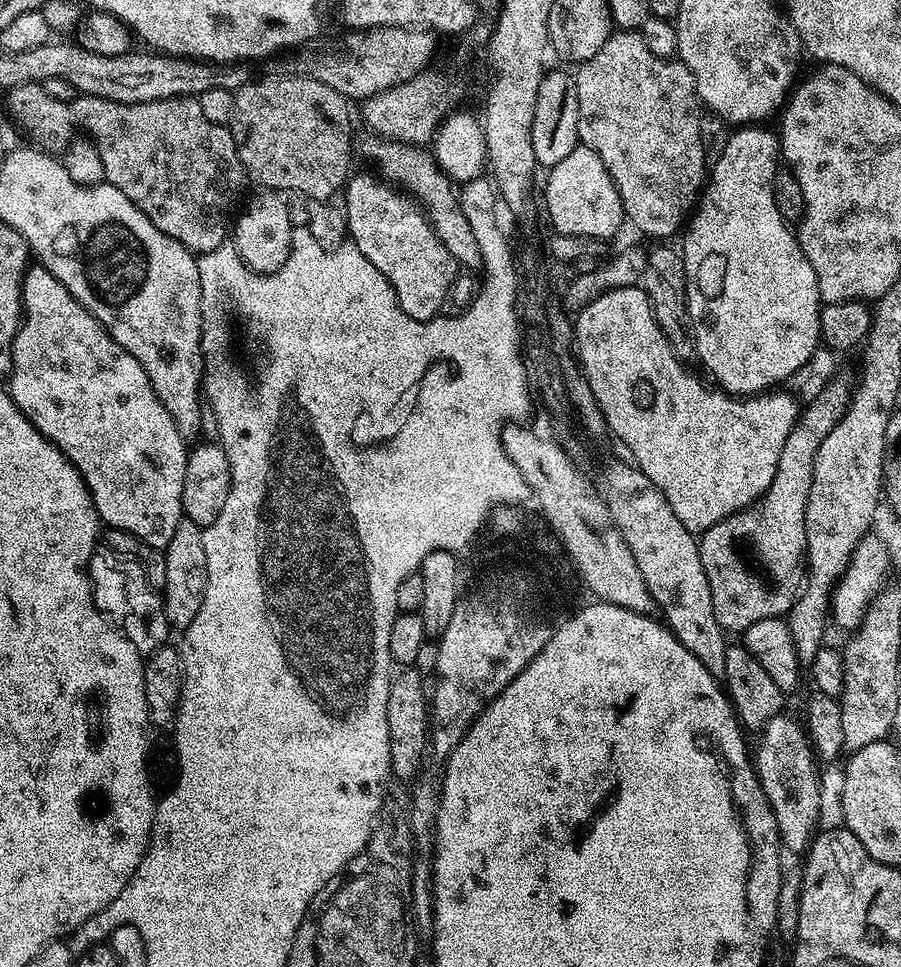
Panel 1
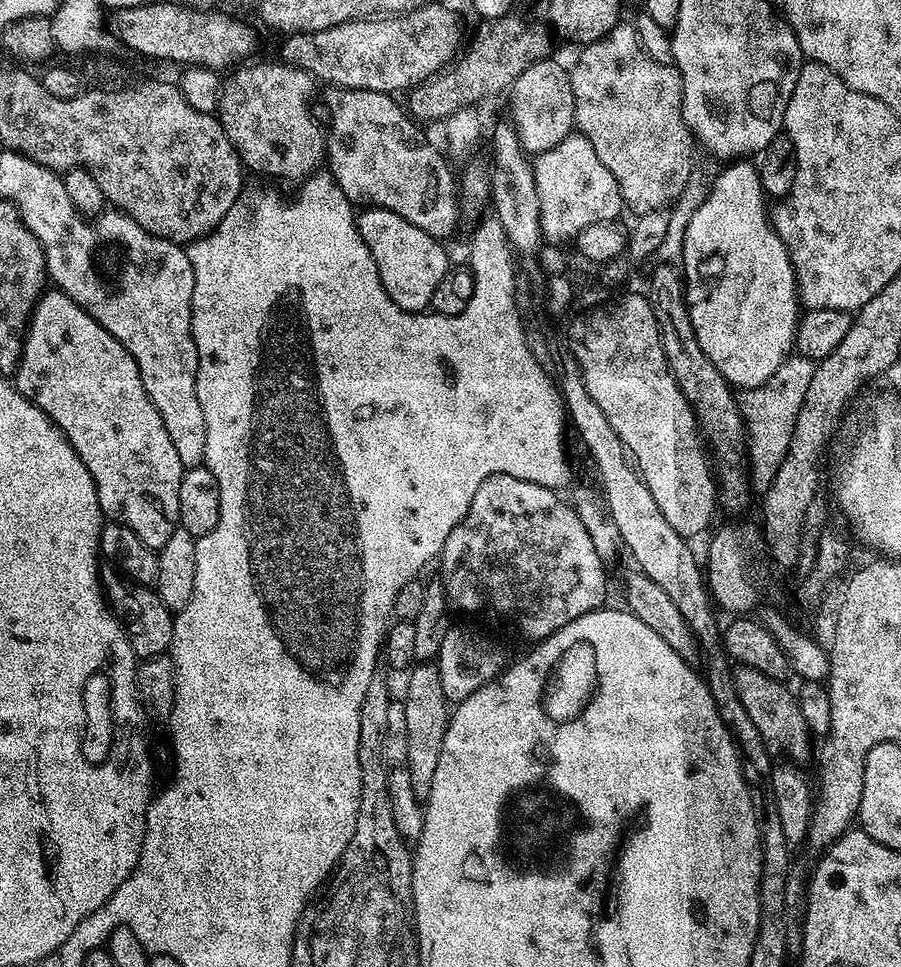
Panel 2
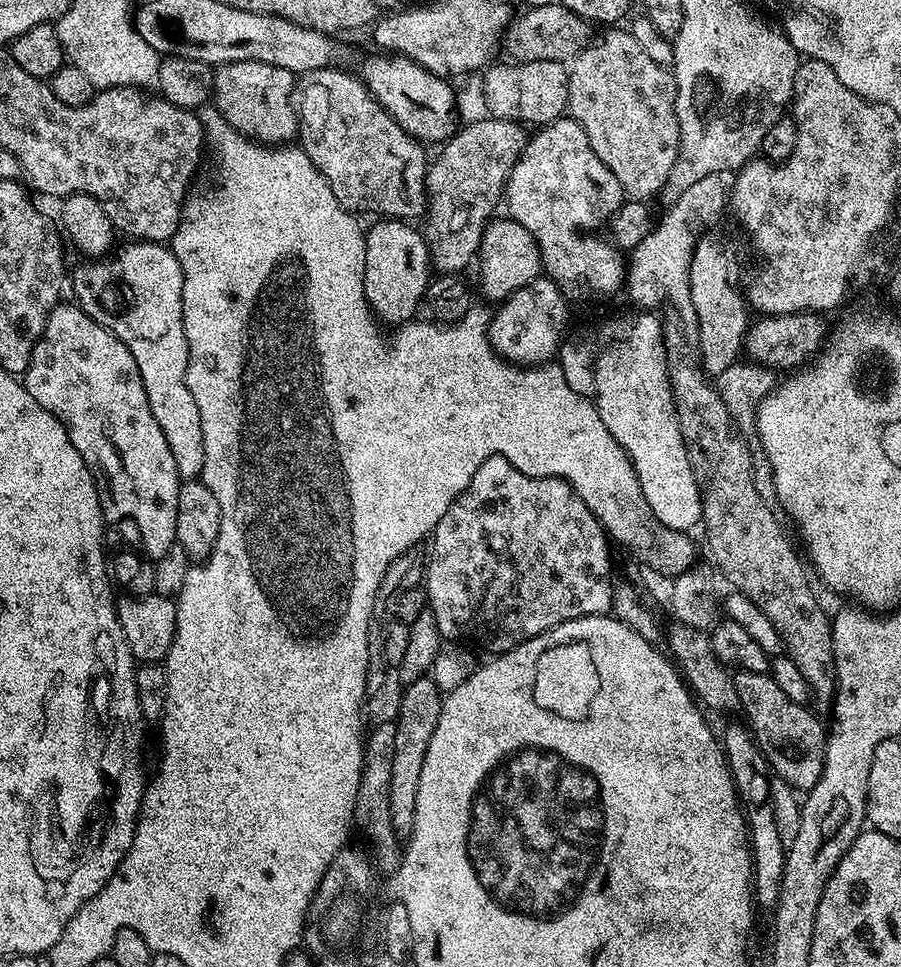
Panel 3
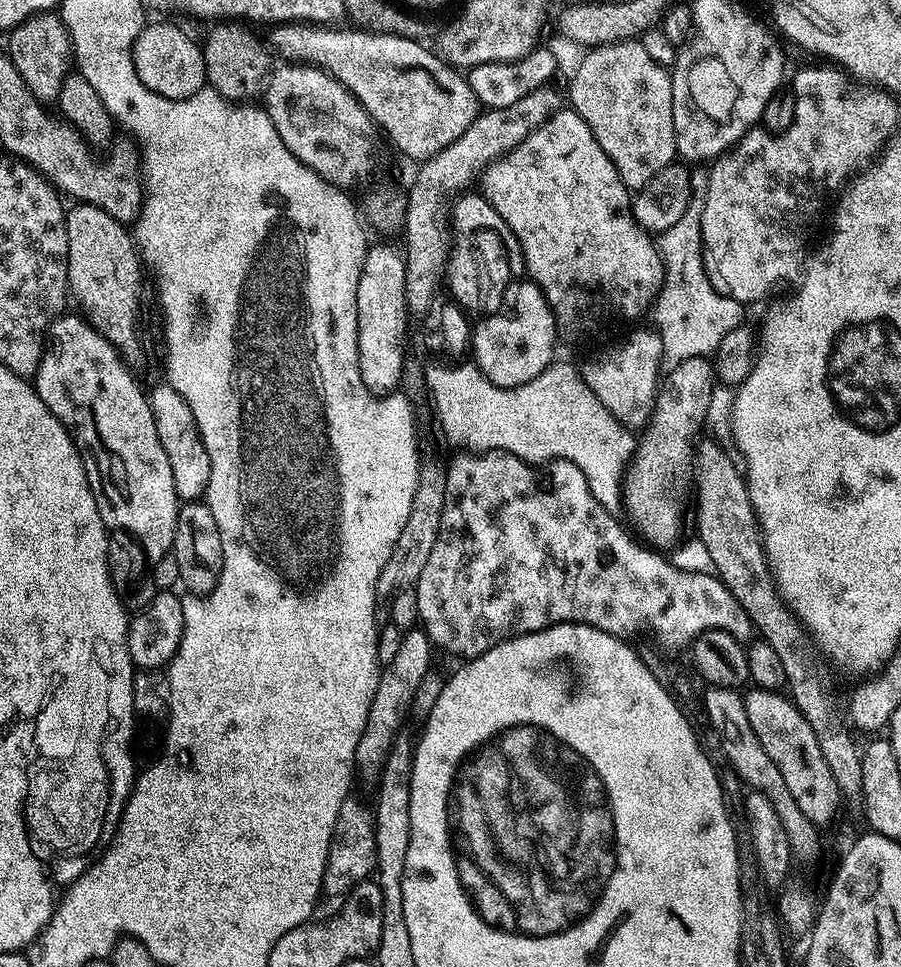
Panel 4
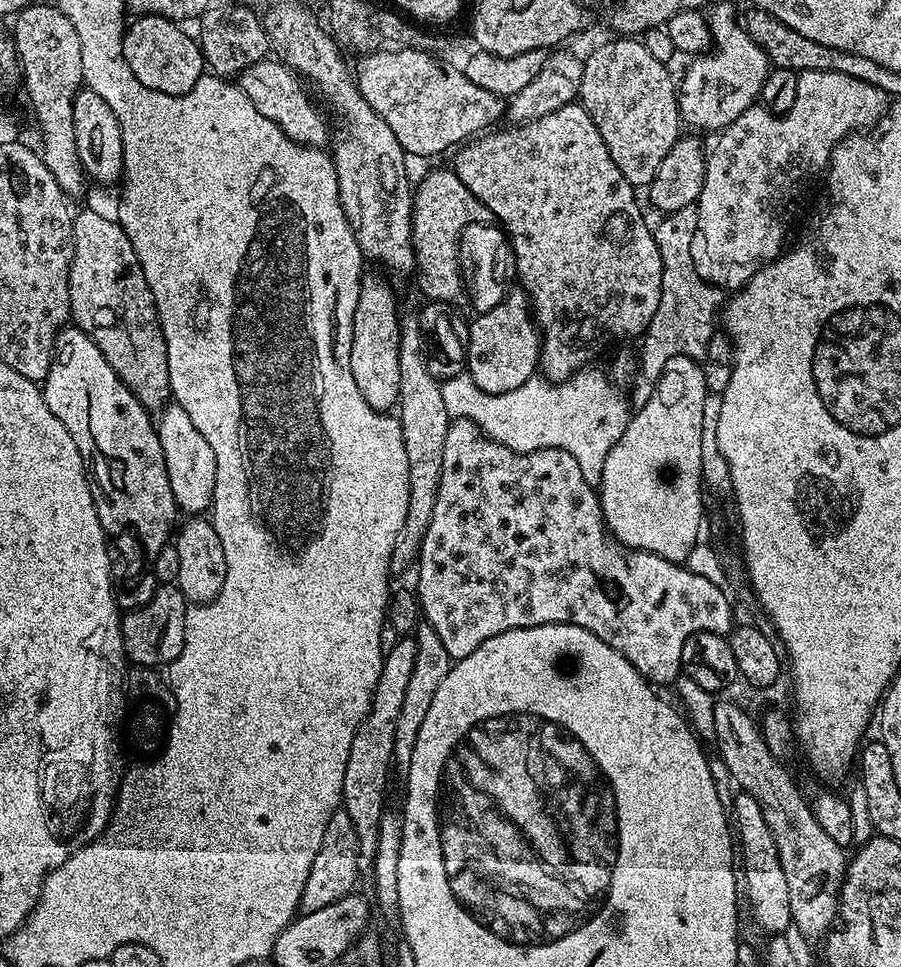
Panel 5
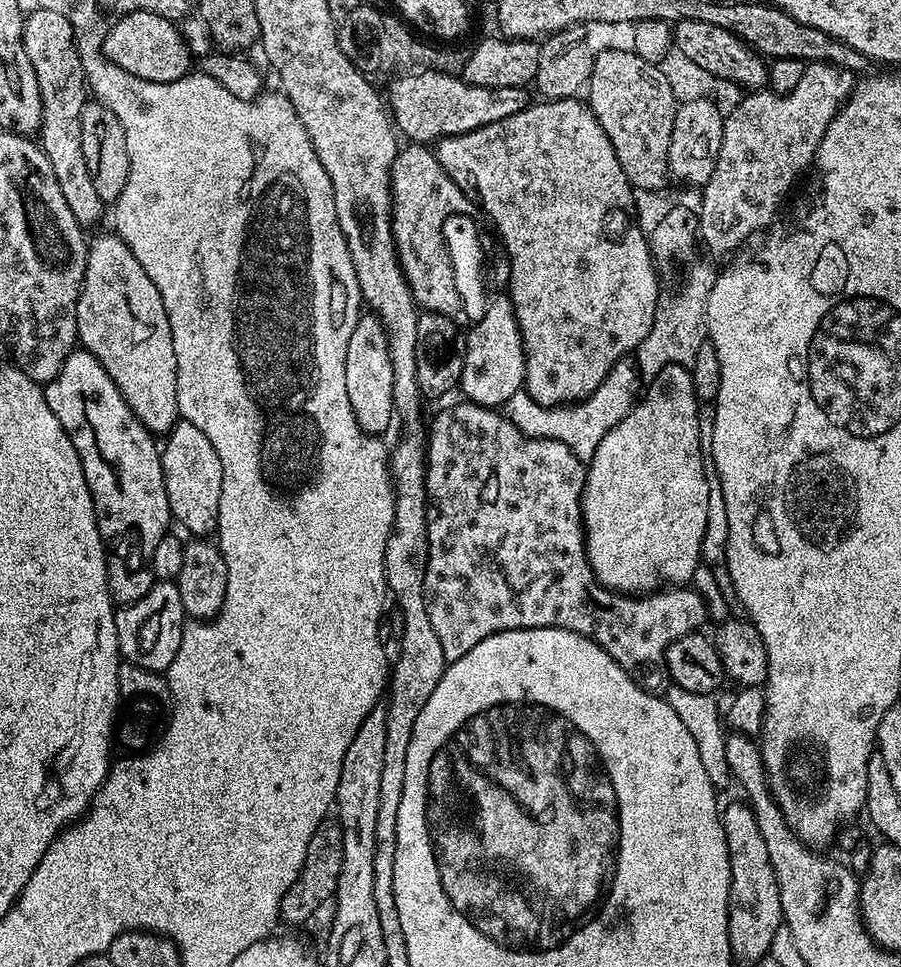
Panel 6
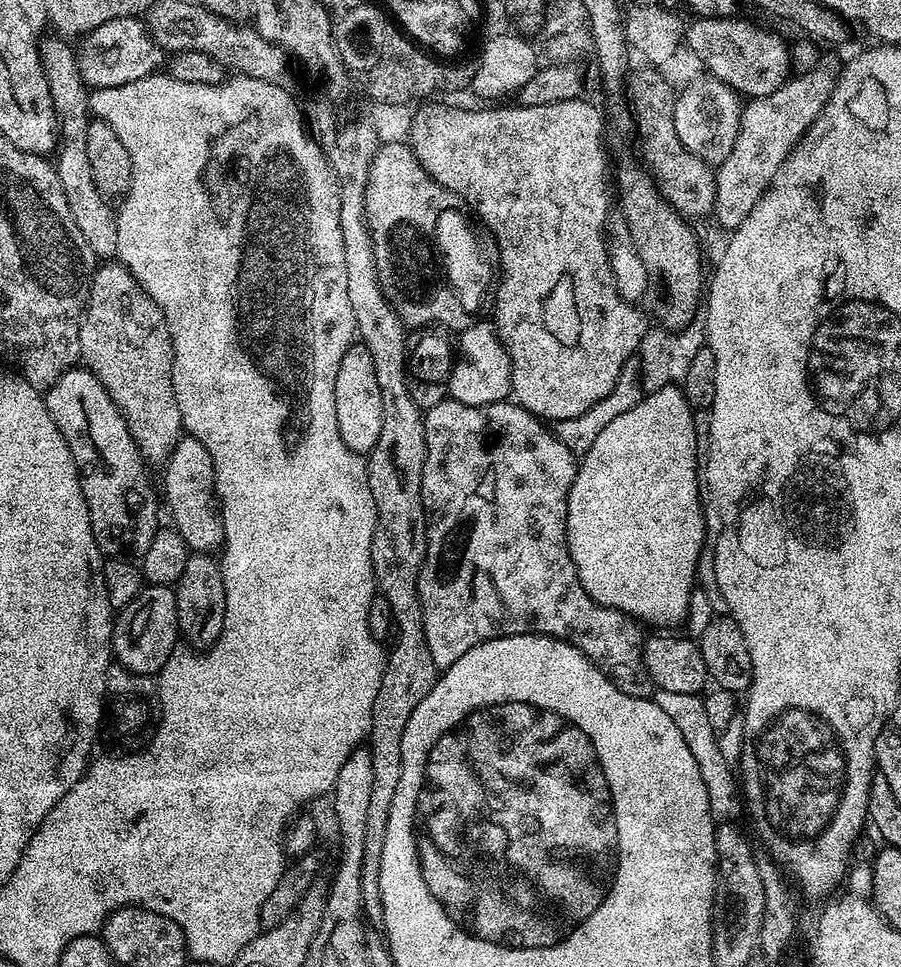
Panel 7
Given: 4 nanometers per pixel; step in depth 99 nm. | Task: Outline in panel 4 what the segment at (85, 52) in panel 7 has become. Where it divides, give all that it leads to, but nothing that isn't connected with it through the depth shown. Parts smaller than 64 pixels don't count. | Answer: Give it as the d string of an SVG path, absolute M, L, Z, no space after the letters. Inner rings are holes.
M145 23L132 47L138 76L150 90L162 94L162 98L181 100L198 94L206 86L208 75L204 65L204 50L195 44L182 29L174 24Z

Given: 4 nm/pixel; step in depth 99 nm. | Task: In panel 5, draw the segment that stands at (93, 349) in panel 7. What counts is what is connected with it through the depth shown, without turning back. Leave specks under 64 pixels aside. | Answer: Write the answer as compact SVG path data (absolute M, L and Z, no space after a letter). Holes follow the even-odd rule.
M77 211L72 221L72 241L74 254L68 279L72 307L71 323L81 328L96 343L98 350L106 354L106 362L110 362L114 374L118 374L118 378L134 394L134 398L138 398L143 408L163 409L164 405L172 400L166 342L160 329L152 291L146 282L146 274L142 274L138 254L134 254L134 246L130 246L130 238L124 232L124 227L113 217L111 220L100 212Z

